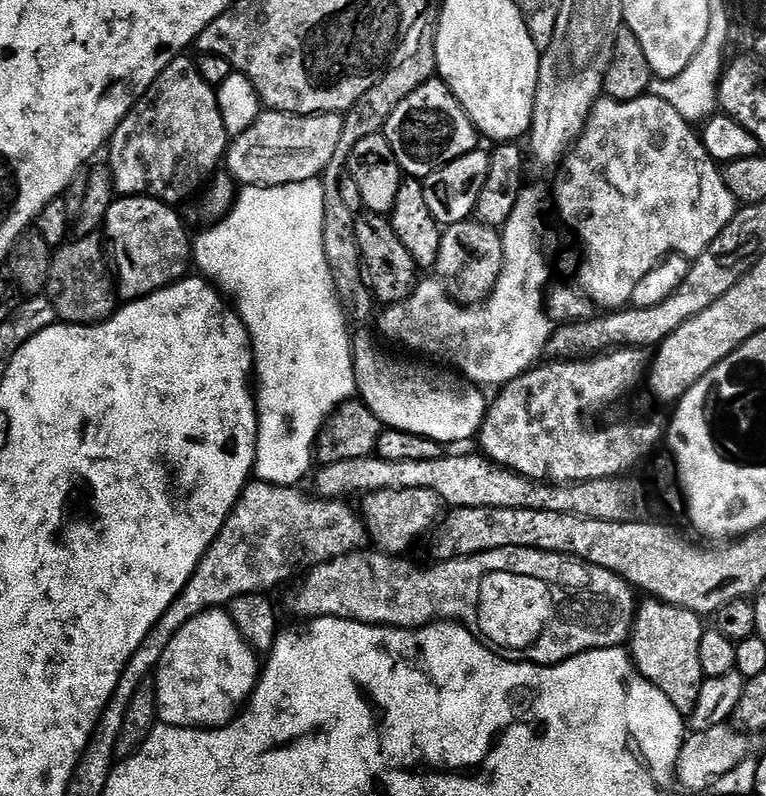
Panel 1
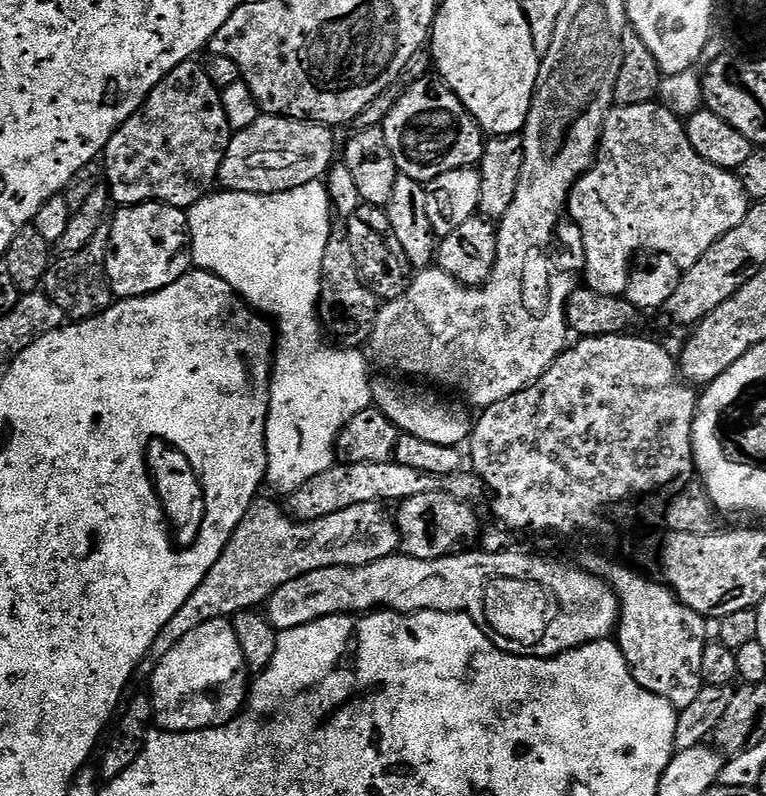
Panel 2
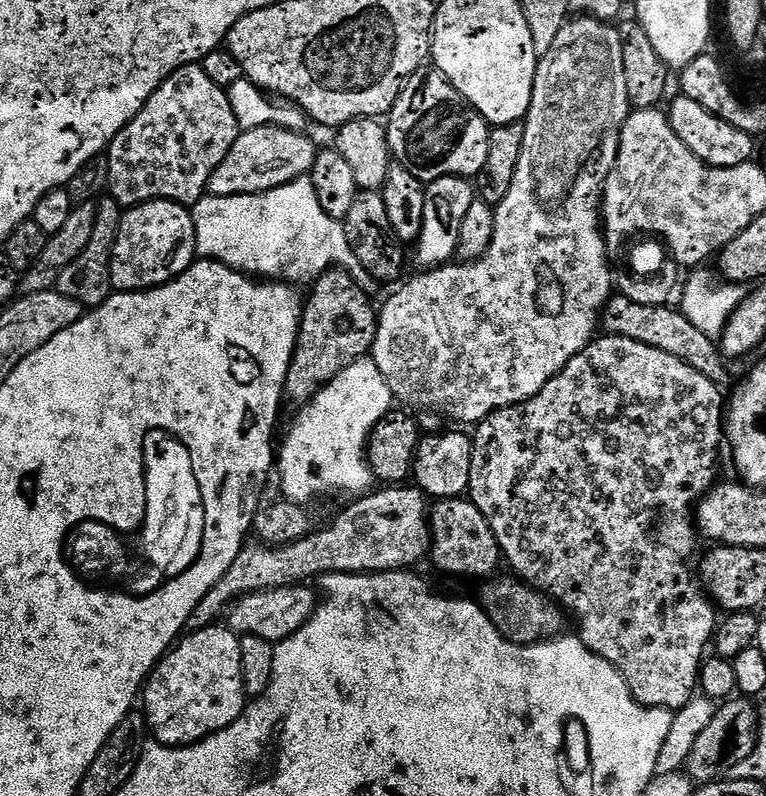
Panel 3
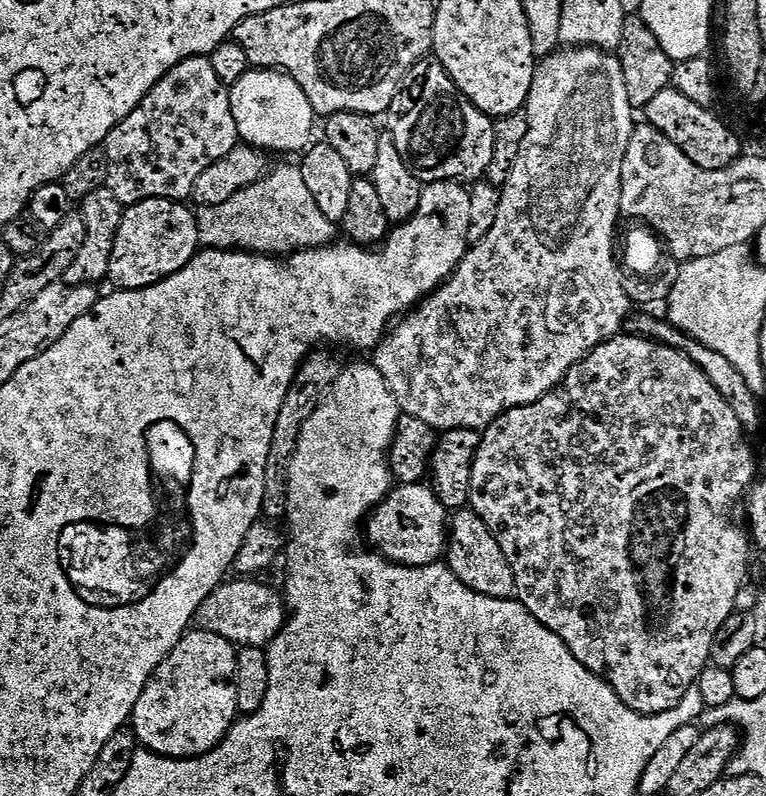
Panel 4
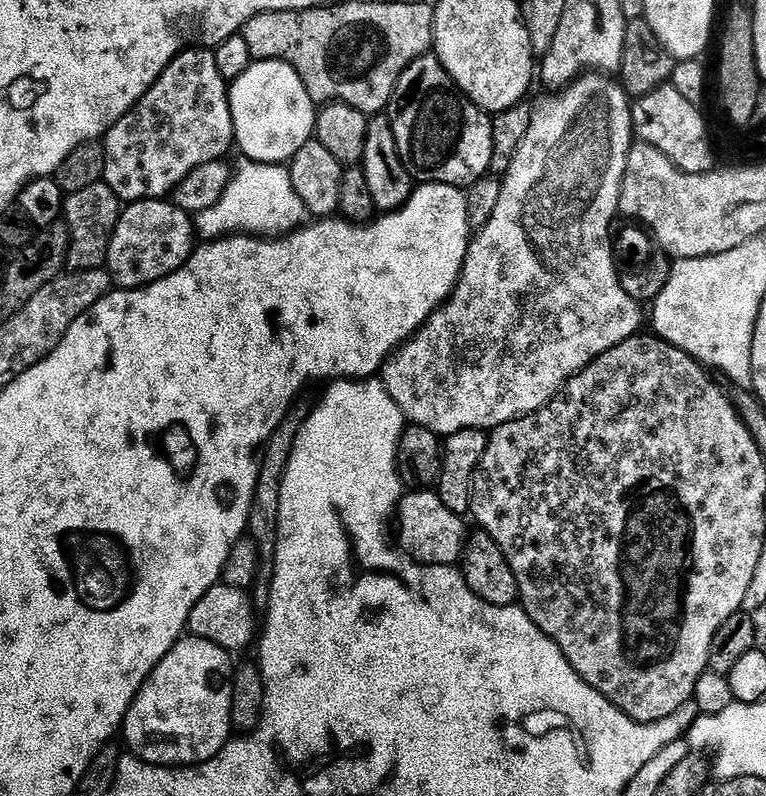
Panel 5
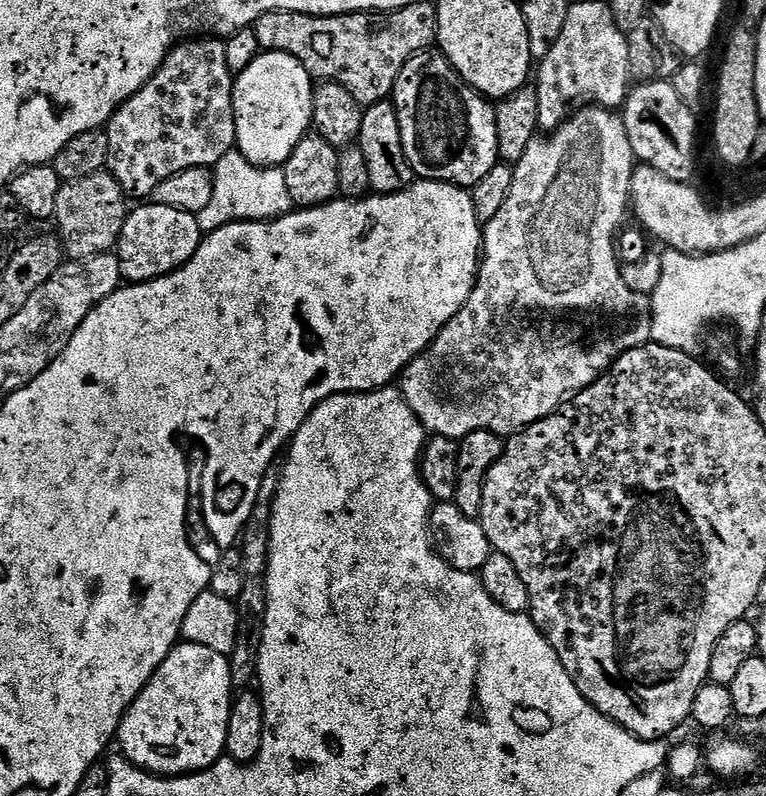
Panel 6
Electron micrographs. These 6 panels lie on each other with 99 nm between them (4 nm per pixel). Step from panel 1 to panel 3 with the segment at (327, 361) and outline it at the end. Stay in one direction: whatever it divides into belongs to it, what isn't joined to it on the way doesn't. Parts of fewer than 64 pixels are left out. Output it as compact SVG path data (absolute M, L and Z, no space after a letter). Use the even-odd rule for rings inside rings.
M301 178L289 184L283 184L269 192L255 192L253 196L209 196L205 194L201 196L197 204L191 205L190 211L194 222L197 253L205 260L216 260L219 264L225 264L227 268L232 268L236 272L245 273L253 278L267 278L272 282L296 282L292 280L308 280L307 282L312 282L321 272L328 271L337 262L344 262L340 260L351 261L353 259L350 242L347 241L347 232L343 223L332 218L330 214L326 214L321 203L318 202L314 182L309 178ZM370 358L354 362L342 374L317 393L299 409L296 421L284 436L284 445L278 448L280 488L285 501L307 505L319 496L335 492L364 494L373 487L374 473L366 459L368 438L376 425L393 411L394 401L382 370Z

